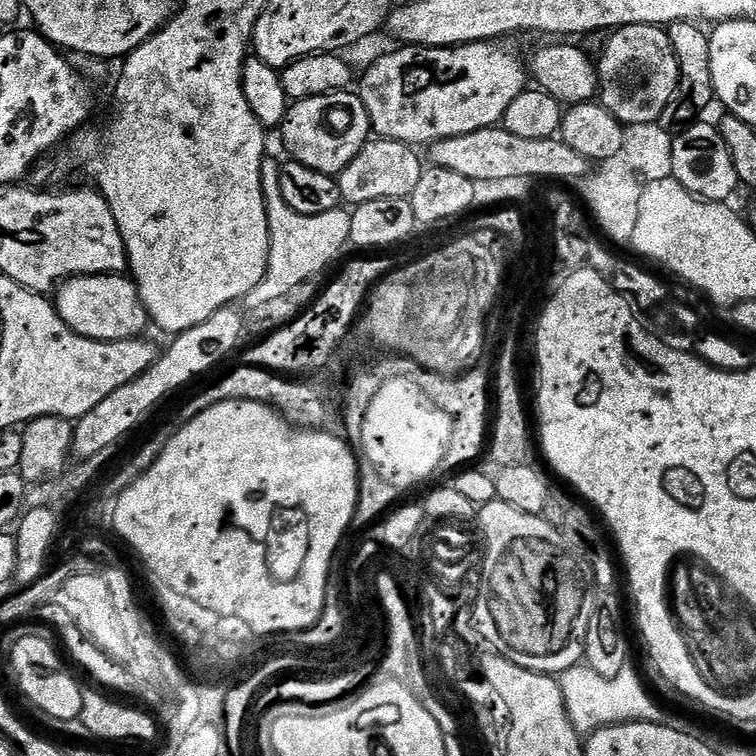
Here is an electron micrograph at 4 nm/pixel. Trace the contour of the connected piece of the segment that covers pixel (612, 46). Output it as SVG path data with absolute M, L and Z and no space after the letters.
M635 24L634 26L626 26L625 28L615 29L611 33L612 36L608 40L608 45L604 48L604 53L601 54L600 60L598 56L598 75L600 78L600 86L598 89L598 102L606 110L610 110L610 114L614 114L614 118L618 118L620 123L627 126L629 124L655 124L659 121L660 115L666 110L666 106L674 99L676 89L680 87L682 79L680 75L680 61L677 60L672 43L668 37L667 31L663 27L654 24Z

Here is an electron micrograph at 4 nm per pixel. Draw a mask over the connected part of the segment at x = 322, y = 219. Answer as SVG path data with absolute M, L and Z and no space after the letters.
M266 154L262 160L262 190L266 202L267 224L270 226L270 256L262 282L244 296L243 307L258 310L288 295L308 278L320 273L349 243L351 213L344 208L325 214L302 215L290 209L282 198L279 159Z

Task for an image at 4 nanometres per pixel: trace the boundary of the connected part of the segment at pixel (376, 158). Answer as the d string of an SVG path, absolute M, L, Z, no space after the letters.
M383 138L369 139L368 143L350 158L347 166L336 177L336 185L340 188L340 198L345 205L355 206L366 202L379 200L409 199L418 186L418 178L422 178L425 165L420 164L420 156L415 147L403 144L397 140Z

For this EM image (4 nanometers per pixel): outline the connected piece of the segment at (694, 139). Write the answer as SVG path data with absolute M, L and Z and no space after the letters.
M693 122L673 139L670 176L693 196L717 202L731 201L731 196L740 184L738 174L734 170L734 158L730 158L730 150L722 138L719 127L707 122Z

